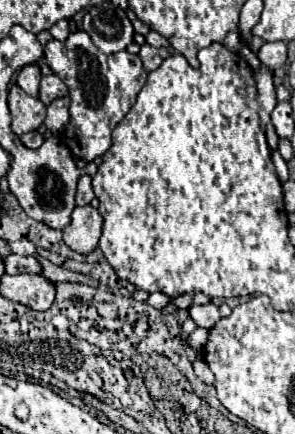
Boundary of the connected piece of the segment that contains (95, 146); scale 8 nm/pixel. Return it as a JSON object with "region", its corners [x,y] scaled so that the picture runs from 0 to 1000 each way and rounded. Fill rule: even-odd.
{"region":[[[285,69],[244,74],[224,97],[169,92],[149,106],[149,129],[176,166],[231,198],[244,230],[237,286],[217,304],[217,332],[251,369],[319,373],[319,364],[366,350],[380,332],[373,309],[454,244],[468,212],[495,194],[502,166],[461,124],[434,124],[427,115],[353,124]]]}

